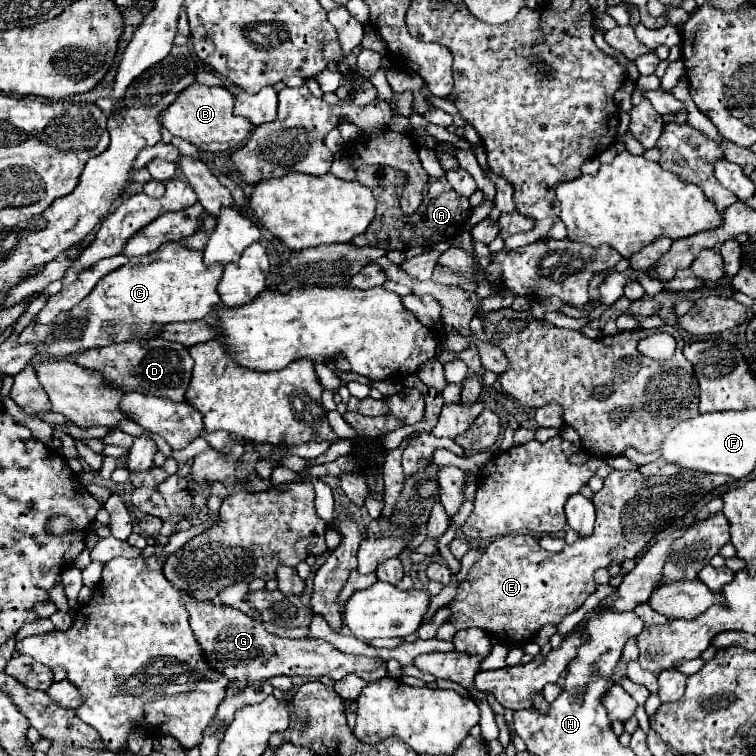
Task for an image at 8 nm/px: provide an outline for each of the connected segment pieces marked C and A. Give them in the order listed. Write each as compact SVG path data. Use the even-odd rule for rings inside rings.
M169 242L149 256L137 256L133 260L133 264L125 264L103 276L87 298L73 306L69 314L61 314L53 326L29 324L21 332L19 342L33 342L37 352L47 358L65 358L67 354L77 354L87 348L131 340L131 324L139 326L137 336L153 338L149 336L153 322L201 320L219 304L217 284L223 276L223 266L221 262L205 266L199 250Z
M365 166L357 170L357 180L373 190L373 196L377 198L377 216L367 228L367 232L353 240L355 246L375 246L385 250L407 250L411 246L431 248L461 234L471 216L469 198L457 196L457 192L449 188L447 178L429 178L429 182L425 184L423 202L413 216L405 216L399 206L401 192L405 188L405 172L397 172L397 168L389 166Z

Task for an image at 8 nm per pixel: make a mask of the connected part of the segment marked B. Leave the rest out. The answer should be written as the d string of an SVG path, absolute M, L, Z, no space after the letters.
M191 84L185 88L177 100L159 116L159 122L173 134L191 144L195 144L203 152L225 152L239 146L251 132L253 124L245 118L233 116L233 94L221 86L203 86Z

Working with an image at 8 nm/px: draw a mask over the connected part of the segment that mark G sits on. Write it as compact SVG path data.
M181 592L181 600L189 612L189 624L193 626L197 642L203 646L205 658L209 660L211 668L219 670L229 680L267 680L281 674L309 676L313 680L329 676L333 680L341 680L347 674L357 674L371 682L387 676L385 662L381 658L343 654L329 642L317 638L281 638L267 632L261 622L249 618L241 610L225 604L215 604L213 600L197 600L185 592Z

